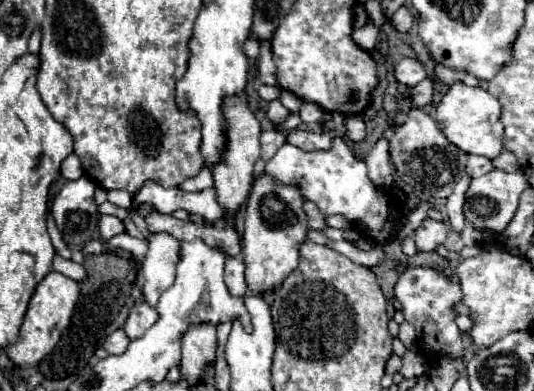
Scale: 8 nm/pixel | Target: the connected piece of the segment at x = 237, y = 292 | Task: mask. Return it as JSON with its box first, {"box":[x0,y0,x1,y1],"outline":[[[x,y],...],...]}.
{"box":[224,258,248,296],"outline":[[[228,258],[226,266],[224,266],[224,280],[228,286],[228,292],[232,296],[246,296],[248,294],[248,284],[244,280],[244,260],[238,258]]]}

